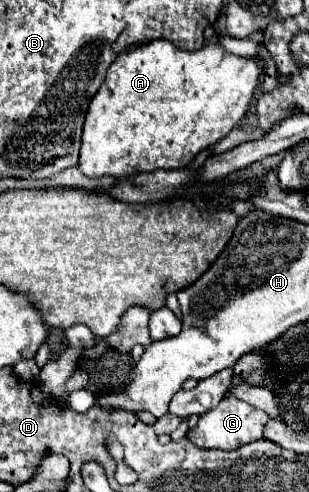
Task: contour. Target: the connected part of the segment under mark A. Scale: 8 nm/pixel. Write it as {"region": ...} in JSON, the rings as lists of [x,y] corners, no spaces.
{"region":[[[152,40],[130,46],[120,52],[118,60],[108,68],[106,80],[88,106],[78,168],[90,178],[124,178],[160,168],[184,168],[198,152],[214,146],[242,120],[258,86],[258,78],[260,66],[254,60],[228,54],[220,44],[206,44],[194,52],[182,52],[180,48],[174,48],[170,40]]]}

